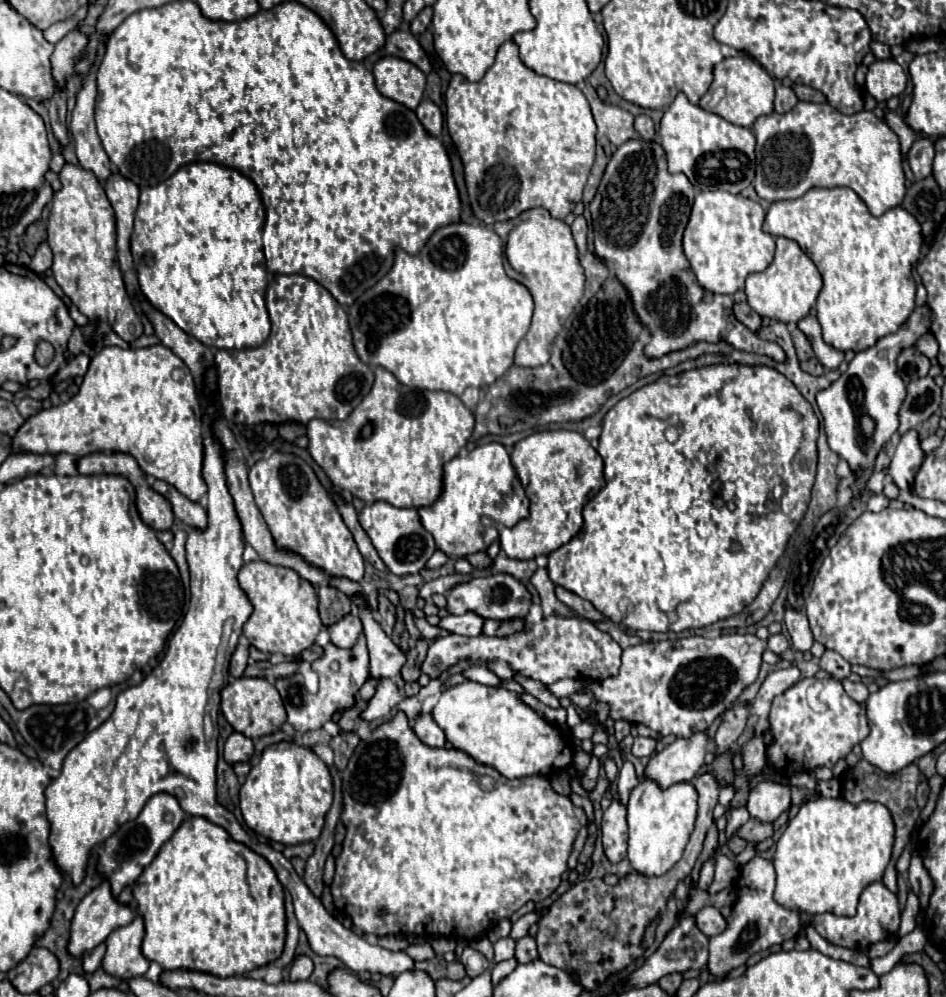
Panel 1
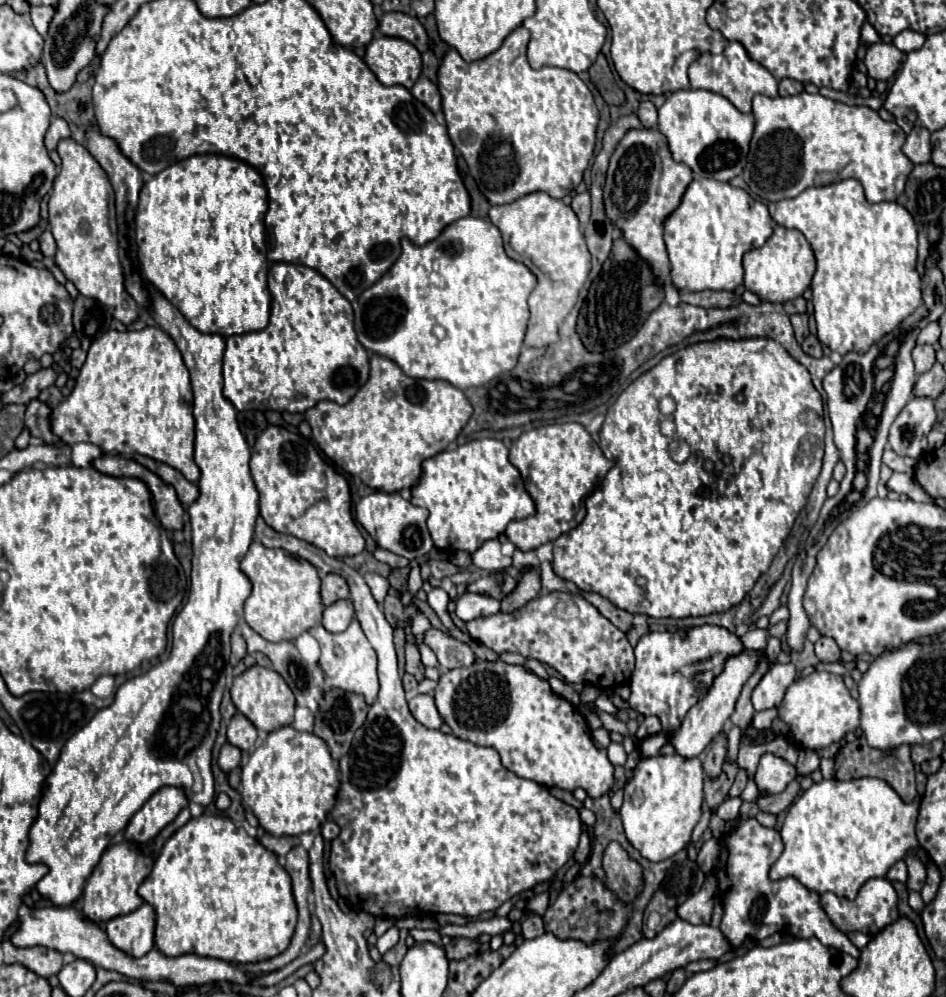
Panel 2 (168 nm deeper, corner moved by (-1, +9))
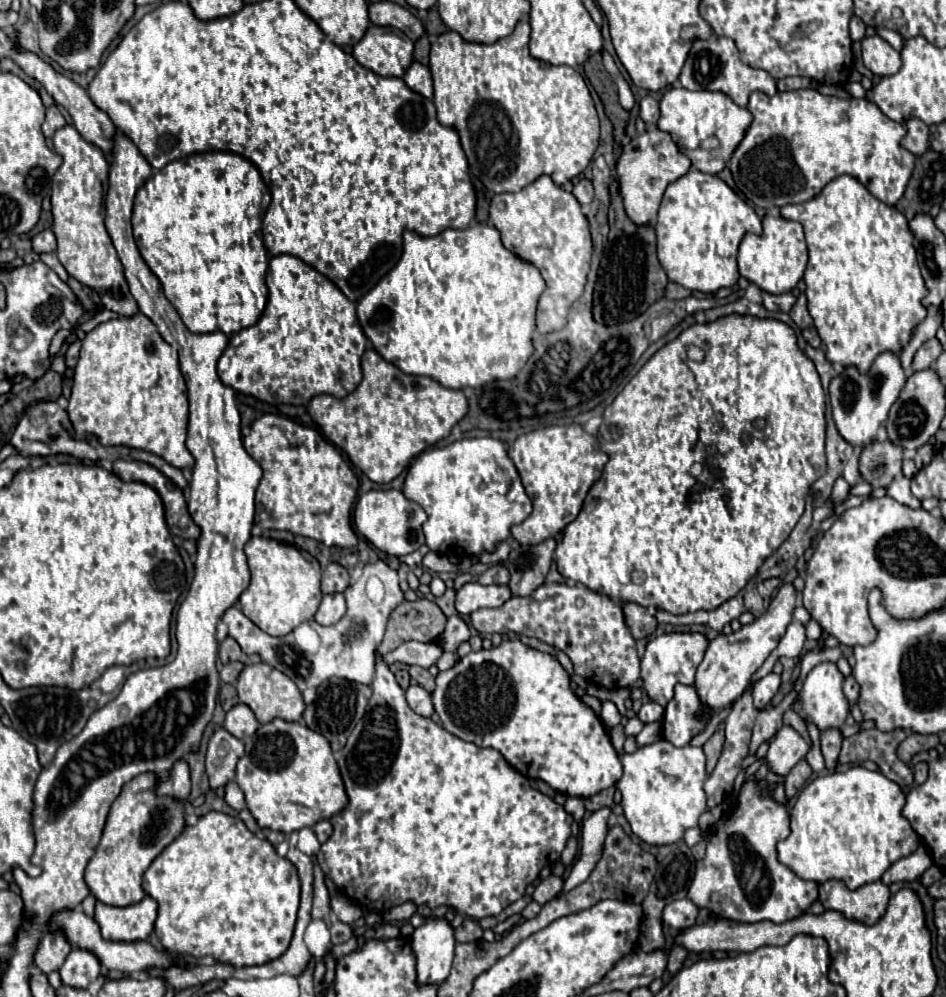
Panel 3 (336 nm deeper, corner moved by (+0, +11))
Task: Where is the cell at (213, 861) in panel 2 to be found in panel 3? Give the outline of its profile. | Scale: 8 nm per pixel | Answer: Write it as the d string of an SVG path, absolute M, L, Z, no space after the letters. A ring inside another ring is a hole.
M211 811L199 817L197 825L187 827L145 871L143 891L159 903L155 933L163 947L173 953L191 957L211 955L233 967L249 967L283 955L293 937L299 907L299 875L295 865L279 857L275 847L251 833L243 821L237 823L225 813Z

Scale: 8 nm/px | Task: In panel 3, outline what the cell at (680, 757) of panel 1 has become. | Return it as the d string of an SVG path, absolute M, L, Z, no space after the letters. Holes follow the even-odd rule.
M793 583L781 585L777 595L773 597L769 609L755 619L755 623L743 625L739 631L731 635L719 635L707 645L707 653L703 661L697 667L695 687L699 691L699 697L707 701L713 709L725 709L731 707L733 701L745 691L751 675L763 665L763 661L769 657L769 653L779 645L787 625L793 621L793 609L797 605L797 589Z

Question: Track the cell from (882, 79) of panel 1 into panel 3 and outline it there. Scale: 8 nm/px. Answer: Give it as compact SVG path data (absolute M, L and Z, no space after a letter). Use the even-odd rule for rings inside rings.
M879 35L865 37L861 41L863 63L873 75L893 75L901 69L901 55Z

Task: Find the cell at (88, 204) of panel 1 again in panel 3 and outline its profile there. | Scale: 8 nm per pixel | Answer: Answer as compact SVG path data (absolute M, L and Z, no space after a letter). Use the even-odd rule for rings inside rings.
M73 125L57 129L53 143L55 151L63 157L63 165L53 177L51 191L51 229L57 237L57 257L71 277L95 291L103 289L105 309L115 311L121 317L131 317L139 311L139 307L129 293L123 277L123 265L104 223L103 187L109 175L107 157L99 147L85 141Z

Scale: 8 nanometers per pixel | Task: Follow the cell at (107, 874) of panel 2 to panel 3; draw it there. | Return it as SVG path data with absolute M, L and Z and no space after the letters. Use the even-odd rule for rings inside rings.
M141 773L123 787L121 795L111 805L103 837L85 869L85 881L91 893L107 905L127 907L139 903L145 897L141 887L143 873L151 861L185 829L183 801L157 795L155 789L155 773Z

